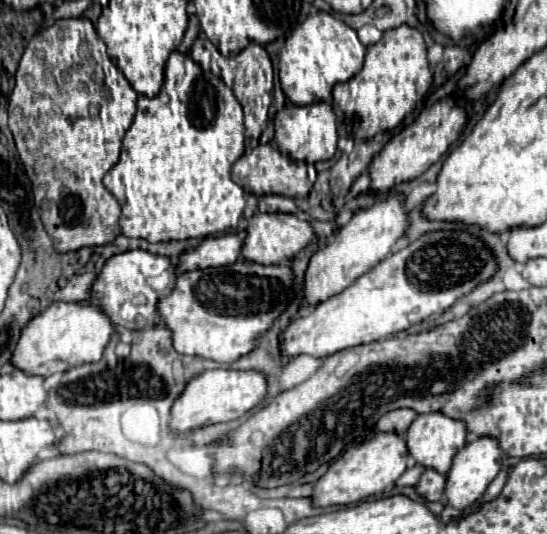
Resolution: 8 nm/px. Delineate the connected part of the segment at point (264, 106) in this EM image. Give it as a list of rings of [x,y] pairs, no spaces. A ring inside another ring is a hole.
[[[199,37],[193,44],[190,56],[198,63],[203,71],[217,75],[234,91],[236,99],[244,109],[244,123],[246,123],[246,137],[256,143],[260,133],[268,123],[268,107],[272,103],[274,86],[273,66],[266,49],[260,43],[250,43],[237,55],[223,56],[218,49],[205,37]]]

